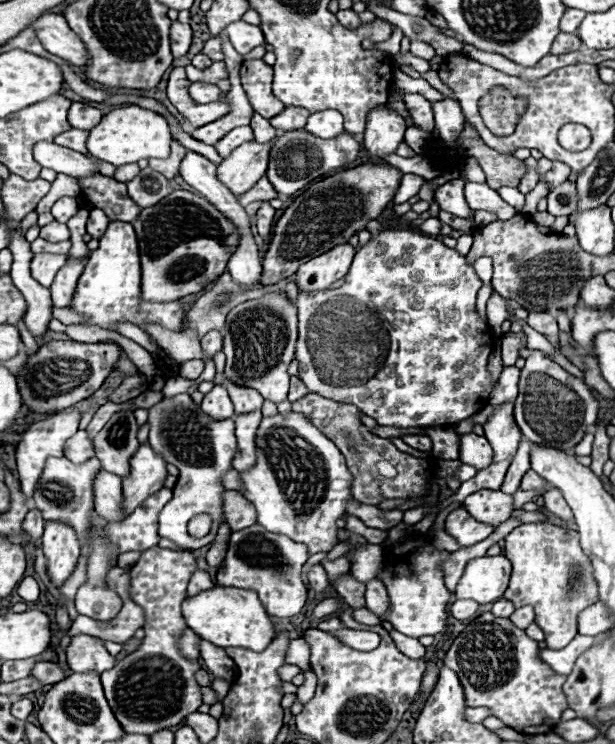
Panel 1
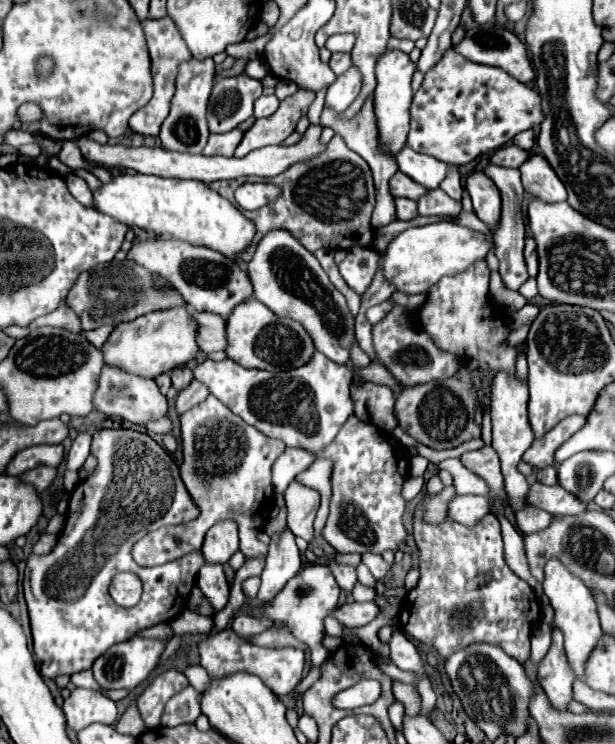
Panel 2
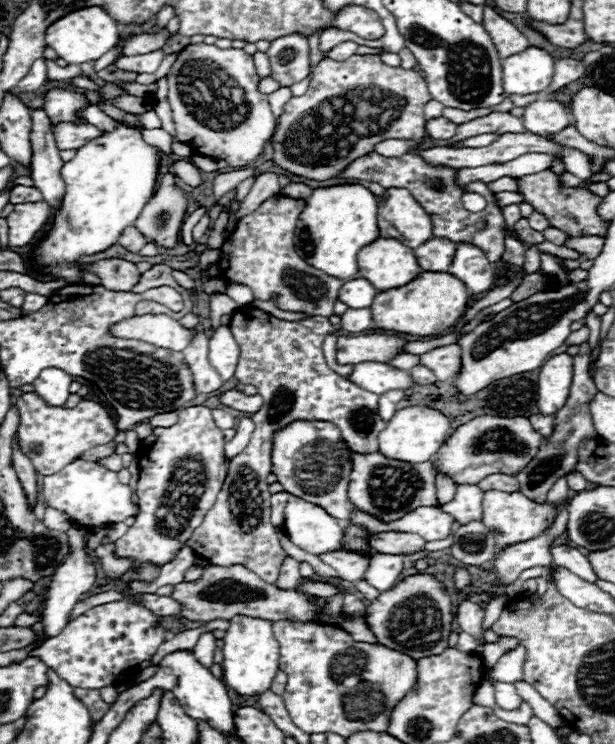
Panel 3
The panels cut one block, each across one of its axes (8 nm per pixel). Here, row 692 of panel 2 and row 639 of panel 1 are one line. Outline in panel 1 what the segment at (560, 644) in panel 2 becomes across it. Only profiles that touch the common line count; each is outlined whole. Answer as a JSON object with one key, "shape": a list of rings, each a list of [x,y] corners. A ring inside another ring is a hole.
{"shape":[[[544,522],[522,524],[506,536],[504,554],[512,562],[512,578],[504,598],[514,606],[534,606],[536,624],[544,630],[548,648],[564,648],[578,634],[578,614],[598,602],[598,582],[590,558],[580,548],[580,534]]]}

